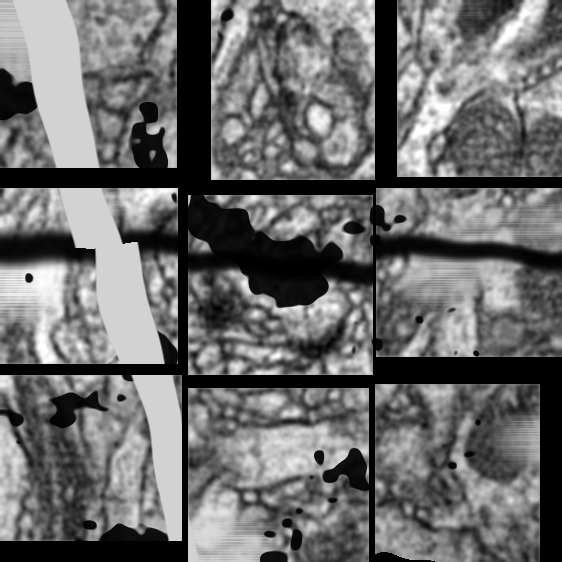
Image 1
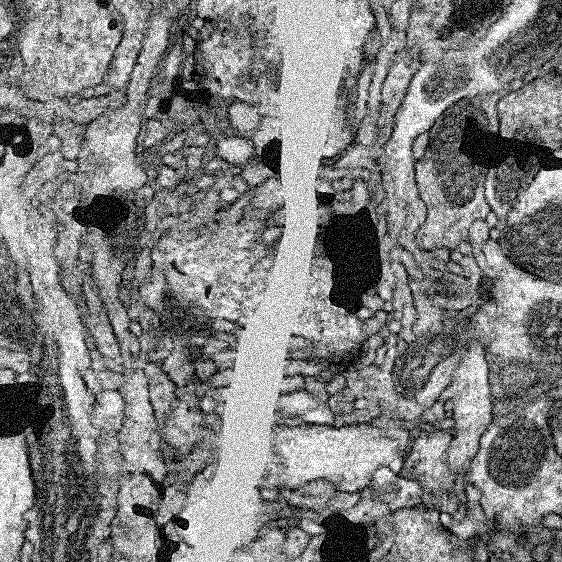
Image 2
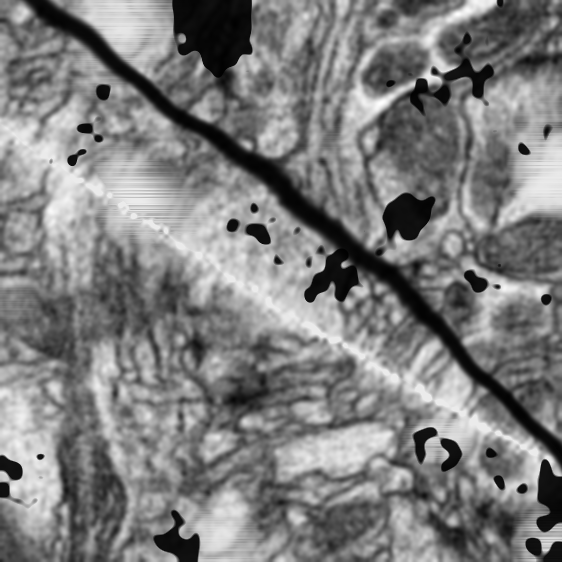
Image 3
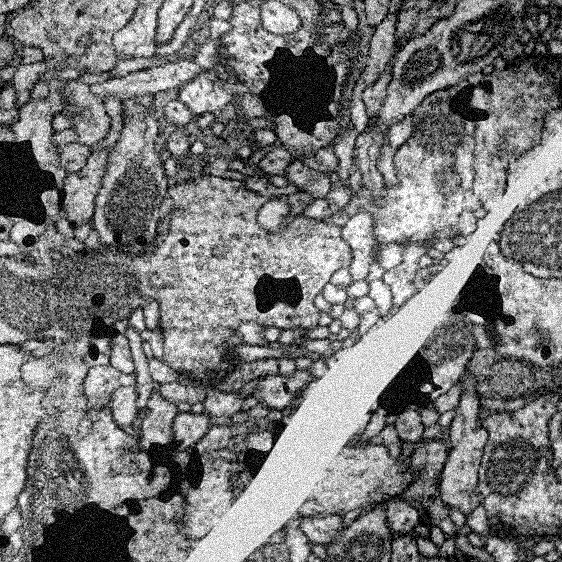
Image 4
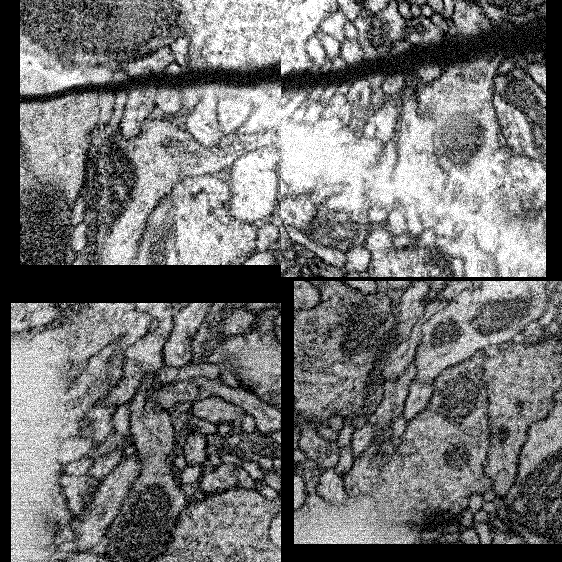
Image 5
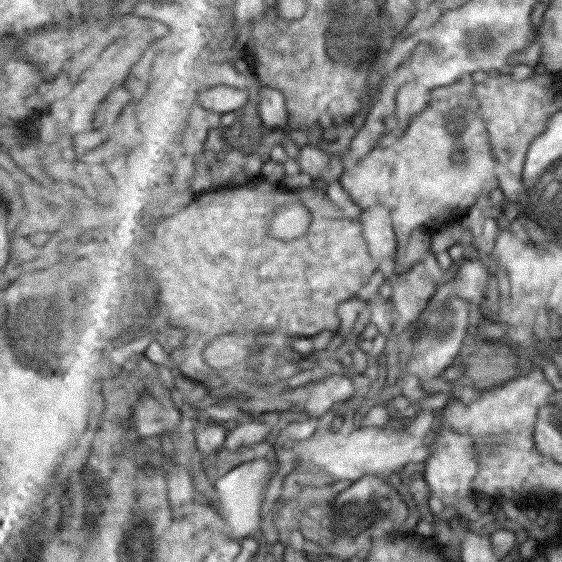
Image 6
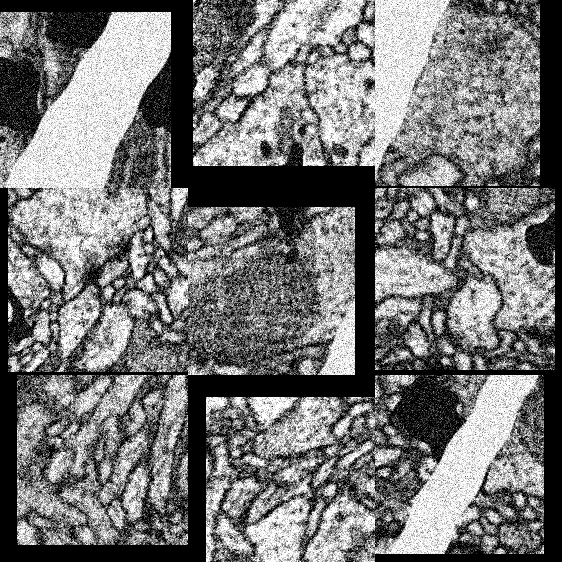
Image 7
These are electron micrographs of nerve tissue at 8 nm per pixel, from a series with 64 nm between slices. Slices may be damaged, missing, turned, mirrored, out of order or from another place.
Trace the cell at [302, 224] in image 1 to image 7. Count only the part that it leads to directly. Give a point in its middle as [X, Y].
[512, 538]

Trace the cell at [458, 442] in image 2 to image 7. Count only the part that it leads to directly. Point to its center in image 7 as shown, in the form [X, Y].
[471, 311]

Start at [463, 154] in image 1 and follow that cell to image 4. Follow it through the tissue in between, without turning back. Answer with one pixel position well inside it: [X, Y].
[435, 172]

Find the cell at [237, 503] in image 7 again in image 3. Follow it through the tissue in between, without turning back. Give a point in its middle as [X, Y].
[215, 443]

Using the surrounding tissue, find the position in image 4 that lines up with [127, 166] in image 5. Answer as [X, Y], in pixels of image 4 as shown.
[74, 472]

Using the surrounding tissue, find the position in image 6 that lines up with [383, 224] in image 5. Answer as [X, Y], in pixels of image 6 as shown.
[386, 512]

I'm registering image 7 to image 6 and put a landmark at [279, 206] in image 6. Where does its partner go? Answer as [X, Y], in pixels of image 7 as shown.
[476, 26]

